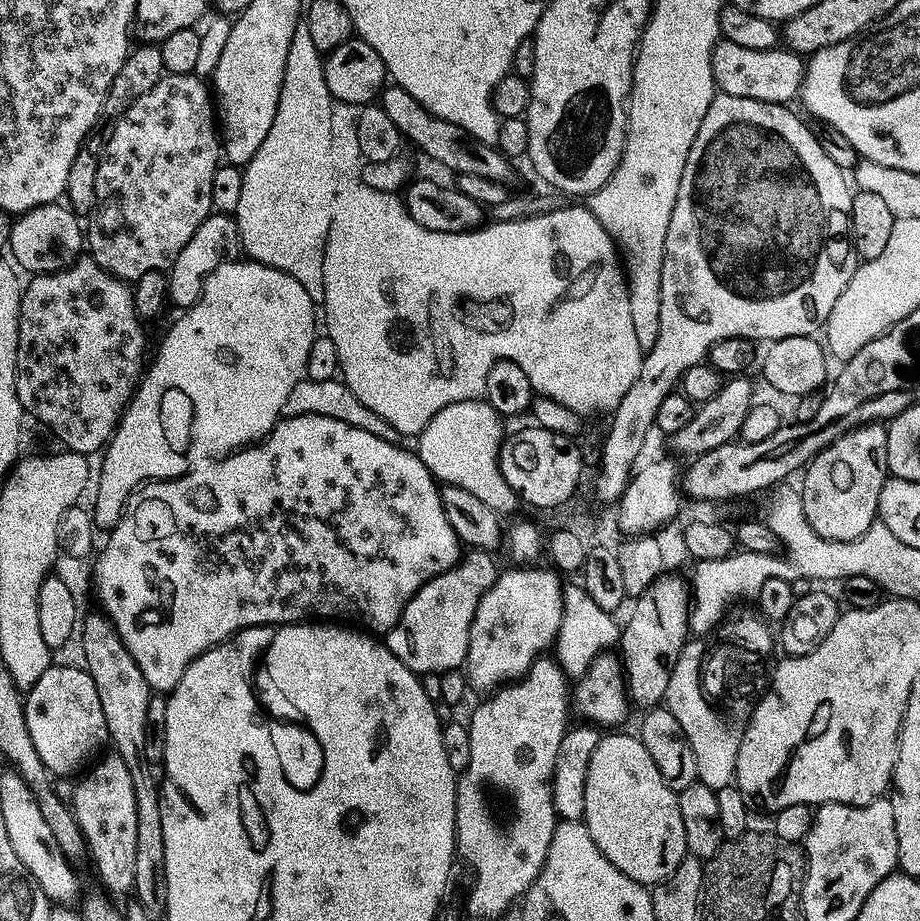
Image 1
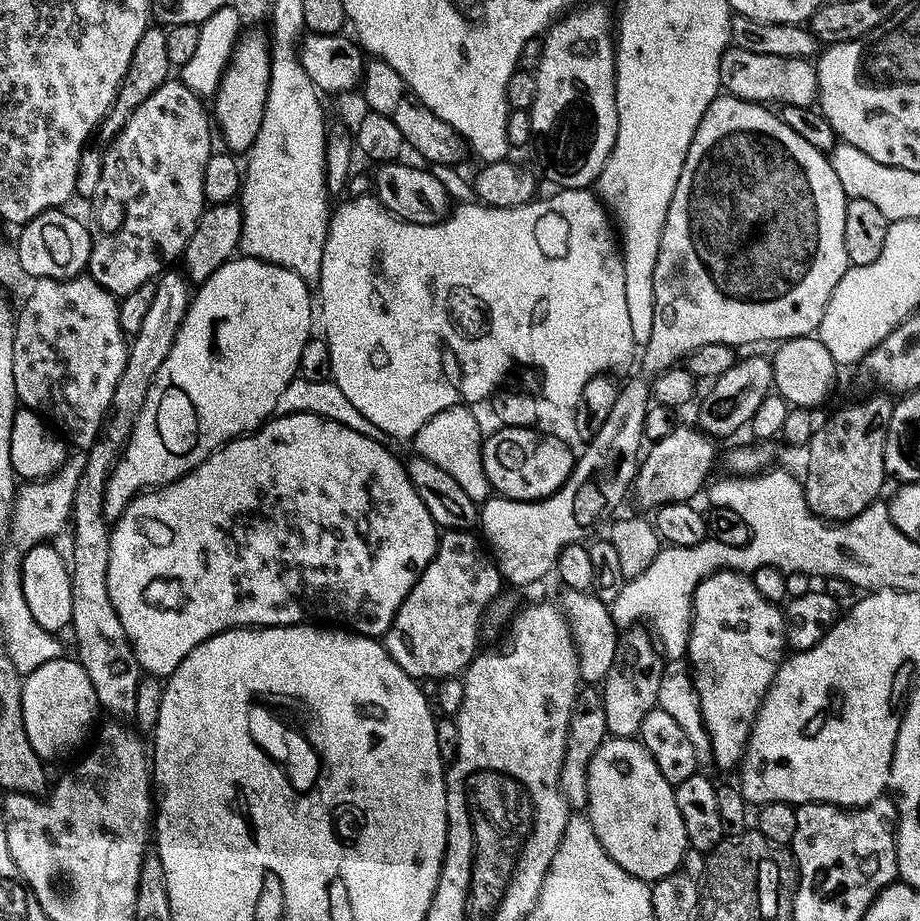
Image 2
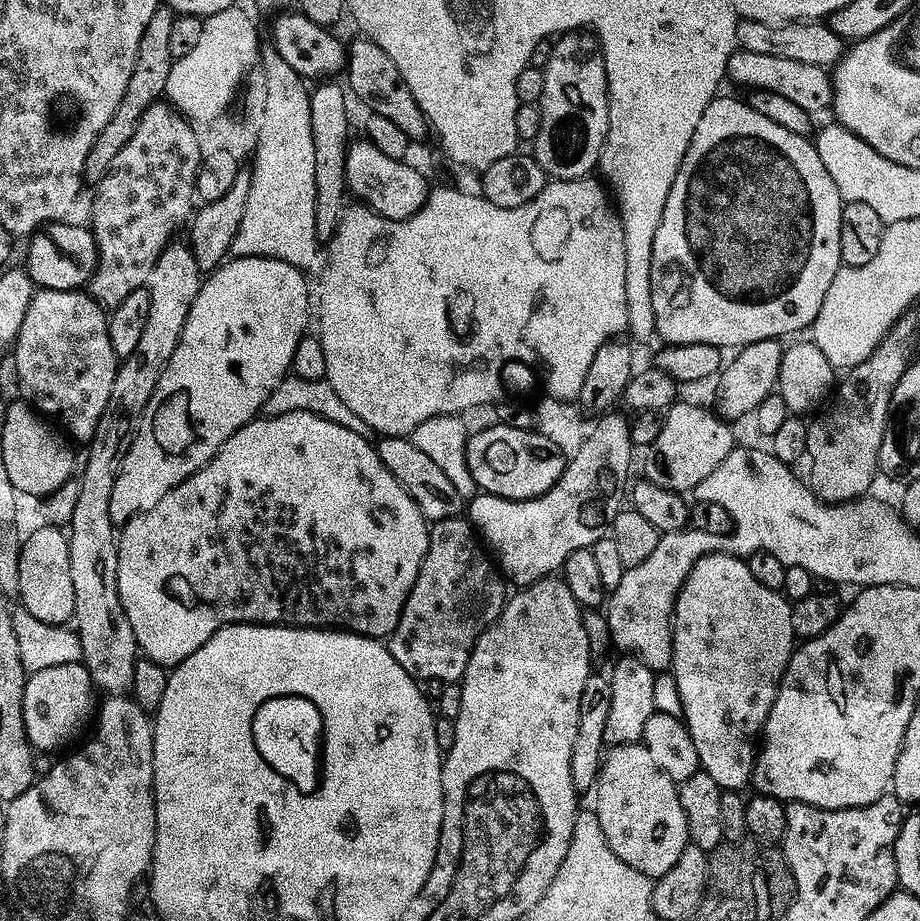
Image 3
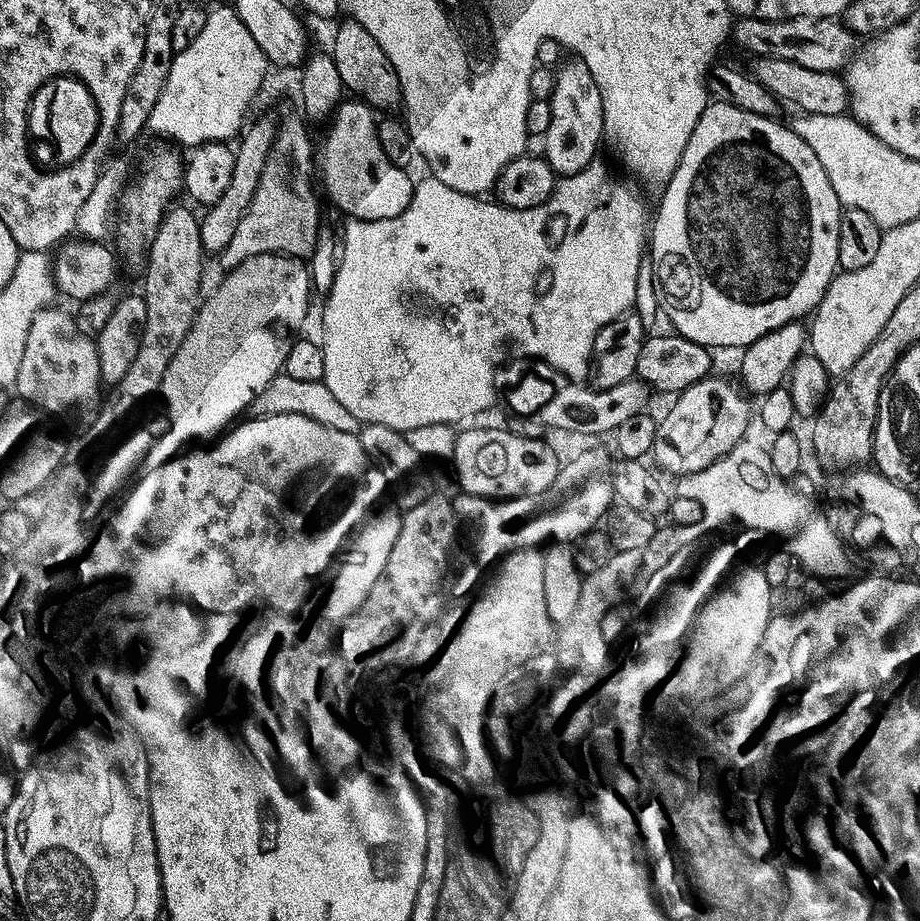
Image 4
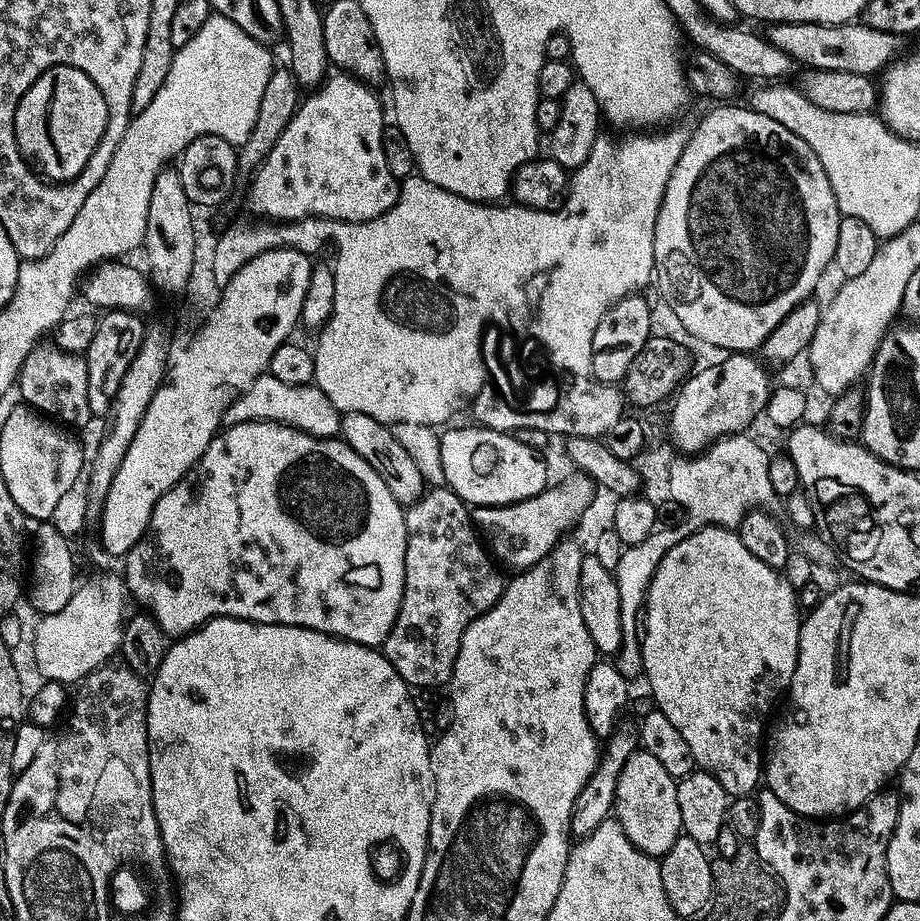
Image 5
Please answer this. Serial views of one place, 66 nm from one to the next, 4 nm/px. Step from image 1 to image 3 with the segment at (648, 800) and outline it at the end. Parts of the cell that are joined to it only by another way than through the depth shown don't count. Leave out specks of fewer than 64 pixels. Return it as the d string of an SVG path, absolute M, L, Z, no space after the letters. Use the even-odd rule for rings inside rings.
M643 743L618 746L605 755L600 766L600 778L594 789L595 796L594 811L602 826L602 834L606 834L610 850L614 850L614 854L618 854L626 866L638 870L653 882L674 870L678 858L682 858L690 843L686 810L682 810L678 785L669 776L662 774L662 770L658 770L658 762L654 762L650 750L646 750Z

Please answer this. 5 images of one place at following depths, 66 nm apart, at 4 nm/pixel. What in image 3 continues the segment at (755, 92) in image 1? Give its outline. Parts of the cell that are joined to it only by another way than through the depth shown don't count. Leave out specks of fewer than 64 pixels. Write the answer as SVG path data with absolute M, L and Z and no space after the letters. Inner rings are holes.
M738 50L728 63L729 81L731 80L751 91L770 91L795 102L811 116L833 107L835 103L835 83L829 71L816 66L807 66L804 62L791 61L788 58L767 57L762 54L750 54Z

